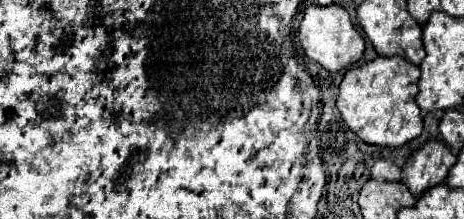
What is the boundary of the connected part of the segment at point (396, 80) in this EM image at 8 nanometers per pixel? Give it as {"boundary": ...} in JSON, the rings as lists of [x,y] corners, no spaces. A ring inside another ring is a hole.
{"boundary":[[[375,57],[373,61],[353,67],[345,73],[339,85],[337,107],[345,125],[365,143],[401,147],[423,131],[421,109],[415,103],[419,67],[395,57]]]}

